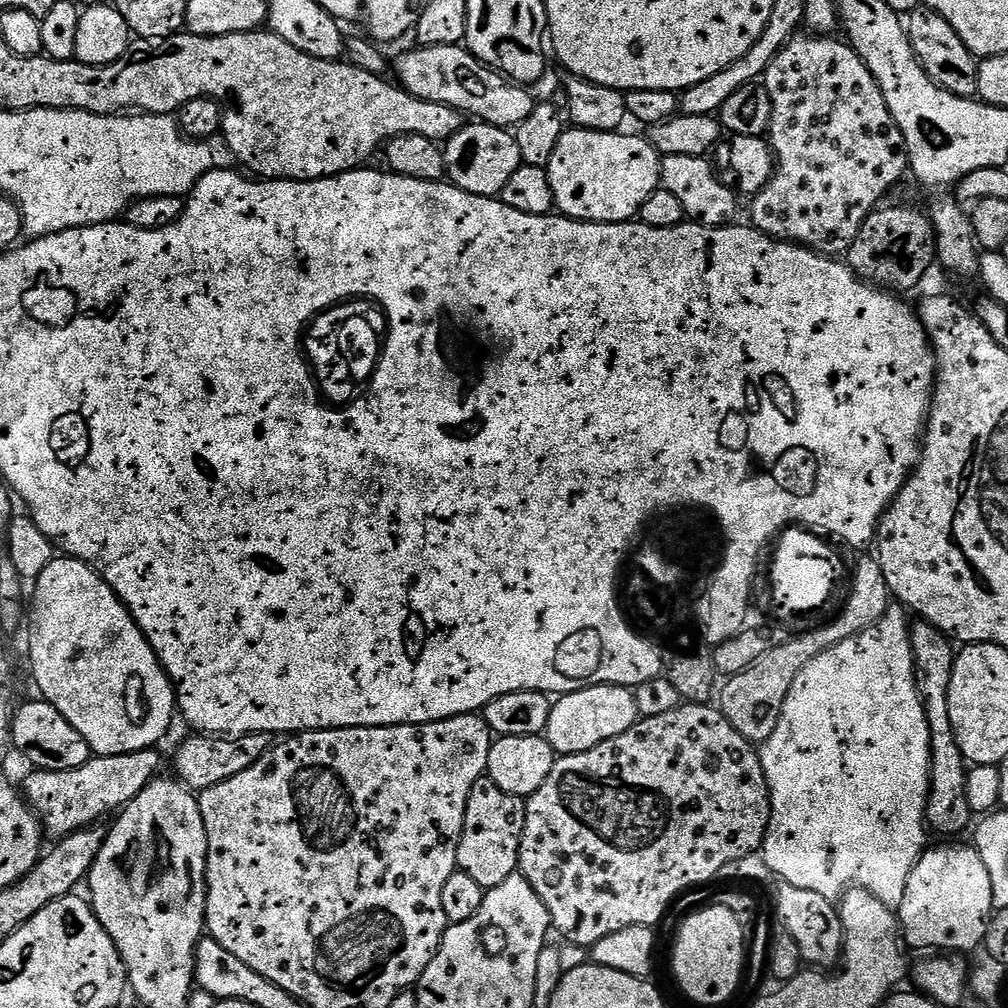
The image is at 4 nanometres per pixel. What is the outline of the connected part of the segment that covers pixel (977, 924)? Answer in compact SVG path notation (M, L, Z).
M975 847L927 849L907 879L906 891L896 913L905 943L918 950L930 948L942 950L948 947L958 950L966 938L982 940L988 933L989 922L994 915L993 887L990 874L987 873L986 866L983 865Z

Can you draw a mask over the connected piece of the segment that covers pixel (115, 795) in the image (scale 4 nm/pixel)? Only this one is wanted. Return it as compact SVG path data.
M147 748L117 756L93 755L78 770L61 772L29 771L22 784L22 795L28 801L43 831L52 838L63 838L83 828L91 828L103 816L119 813L124 805L141 792L157 775L160 768L159 751Z

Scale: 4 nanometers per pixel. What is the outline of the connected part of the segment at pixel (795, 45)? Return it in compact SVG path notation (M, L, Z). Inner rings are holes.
M797 34L793 36L788 45L774 58L774 62L770 62L770 66L765 70L762 77L764 89L770 94L770 106L772 107L766 140L774 153L774 171L768 185L761 192L751 197L752 220L750 220L750 224L751 227L757 228L761 234L769 236L772 240L799 244L812 249L813 252L819 252L821 256L836 258L847 253L849 246L854 242L854 238L858 238L858 230L864 219L871 212L876 211L878 205L883 201L880 199L903 178L904 172L906 176L909 171L908 153L904 150L902 130L898 130L898 126L886 106L886 98L882 94L878 82L870 74L870 70L862 62L862 58L852 49L851 44L843 39L840 39L841 41L832 40L836 38L828 34L807 35Z

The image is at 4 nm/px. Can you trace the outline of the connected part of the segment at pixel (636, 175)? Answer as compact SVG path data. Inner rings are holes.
M572 126L558 138L547 170L555 207L568 219L623 224L639 217L642 202L661 187L662 157L655 146L643 135L622 135L619 131L591 132Z

